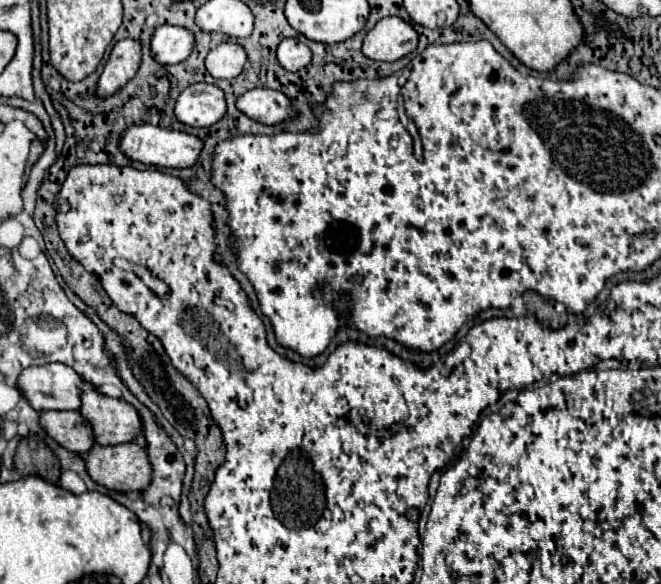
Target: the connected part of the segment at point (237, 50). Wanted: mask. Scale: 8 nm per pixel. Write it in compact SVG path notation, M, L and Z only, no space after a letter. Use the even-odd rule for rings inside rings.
M223 42L217 48L213 48L207 58L205 66L213 78L237 78L243 72L243 66L247 62L245 48L235 42Z

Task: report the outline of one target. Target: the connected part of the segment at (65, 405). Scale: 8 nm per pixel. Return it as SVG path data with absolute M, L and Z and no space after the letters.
M67 364L25 368L19 390L35 410L81 410L83 378Z

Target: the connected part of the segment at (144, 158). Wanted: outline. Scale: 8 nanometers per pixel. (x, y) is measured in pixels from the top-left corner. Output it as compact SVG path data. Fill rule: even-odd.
M141 124L141 126L131 126L121 138L119 146L129 158L139 160L143 164L153 164L163 168L191 168L199 160L199 154L203 150L203 140L187 132L175 132L151 124Z

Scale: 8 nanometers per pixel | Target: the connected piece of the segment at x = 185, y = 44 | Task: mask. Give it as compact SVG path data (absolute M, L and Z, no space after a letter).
M165 24L151 38L151 52L159 64L177 64L189 58L195 48L195 36L183 26Z

